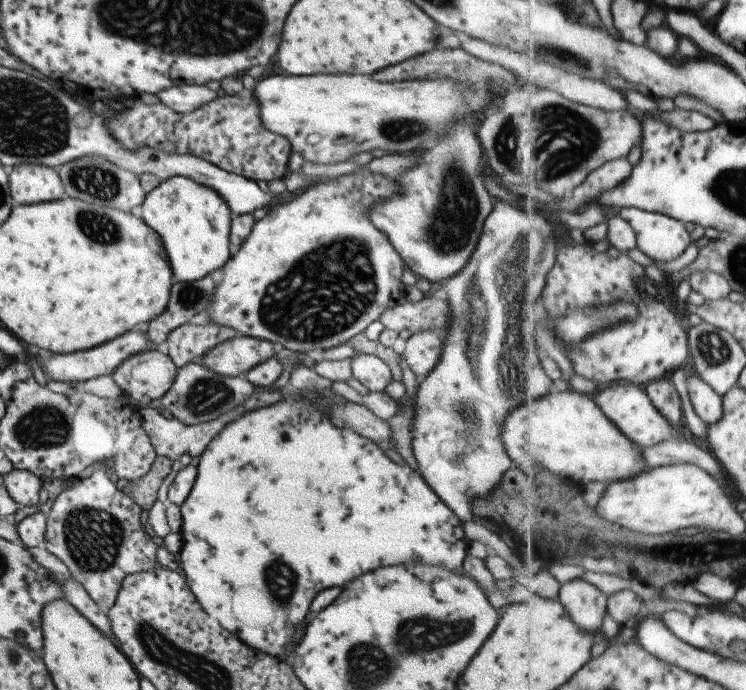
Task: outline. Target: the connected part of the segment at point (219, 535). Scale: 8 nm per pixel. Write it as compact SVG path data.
M287 395L275 403L245 412L225 424L199 455L193 486L179 506L183 521L179 532L182 545L176 559L198 605L207 616L211 616L225 630L233 632L233 636L237 636L241 642L269 656L285 654L289 638L295 632L295 626L303 622L309 610L309 602L311 598L315 598L317 592L329 586L345 584L363 572L381 566L407 564L411 560L430 567L440 566L449 571L459 569L466 554L468 542L463 527L461 528L462 522L433 491L429 490L424 478L407 465L400 466L393 463L383 453L382 446L353 432L349 426L335 426L326 415L325 403L329 402L331 402L329 398L321 395L313 401Z

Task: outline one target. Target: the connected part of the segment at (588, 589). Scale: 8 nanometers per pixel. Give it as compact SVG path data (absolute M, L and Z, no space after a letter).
M572 579L560 586L560 601L572 619L584 629L601 634L600 626L608 611L609 596L583 579Z

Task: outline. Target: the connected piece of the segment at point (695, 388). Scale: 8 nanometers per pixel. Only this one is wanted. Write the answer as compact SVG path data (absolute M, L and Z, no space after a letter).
M696 372L695 378L691 378L688 382L688 389L694 412L707 426L714 425L723 418L724 398Z

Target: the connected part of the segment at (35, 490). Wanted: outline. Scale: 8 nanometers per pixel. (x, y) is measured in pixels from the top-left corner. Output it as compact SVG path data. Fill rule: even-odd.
M12 469L2 477L8 495L19 507L37 504L37 494L39 494L43 482L32 472L21 469Z

